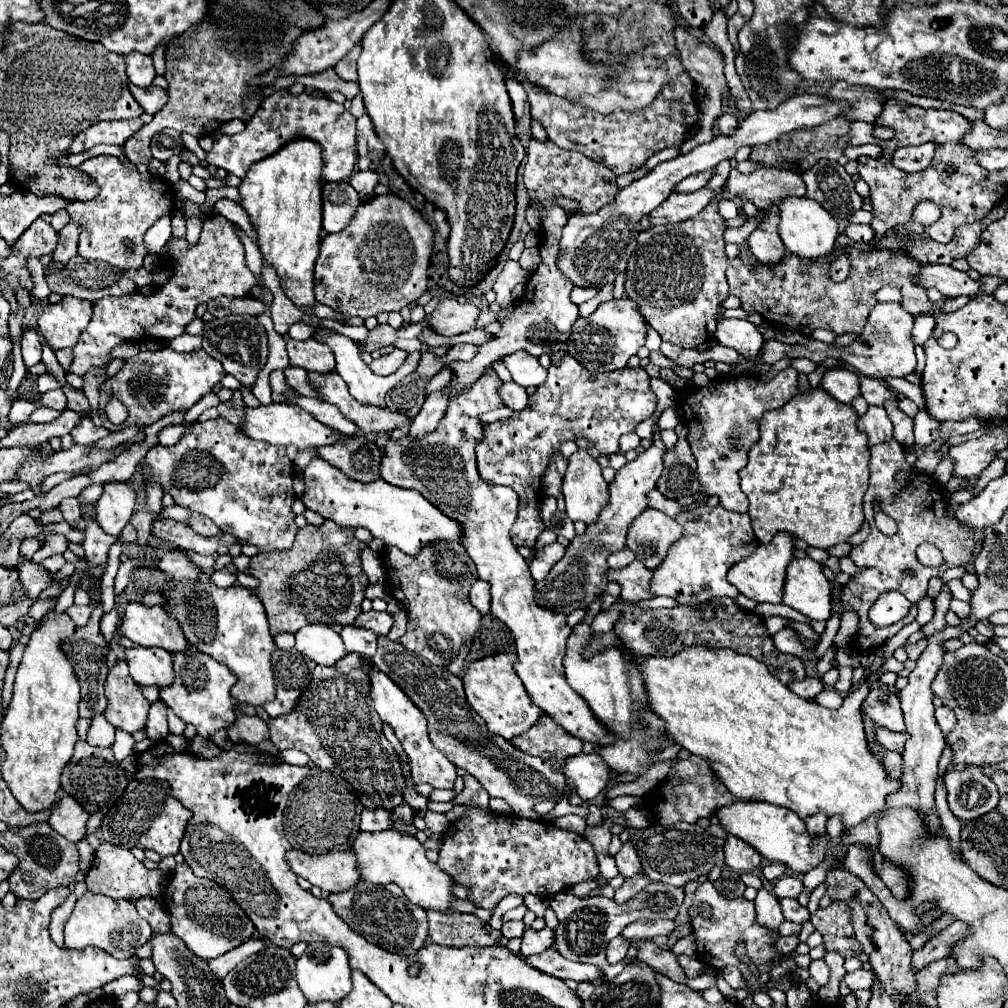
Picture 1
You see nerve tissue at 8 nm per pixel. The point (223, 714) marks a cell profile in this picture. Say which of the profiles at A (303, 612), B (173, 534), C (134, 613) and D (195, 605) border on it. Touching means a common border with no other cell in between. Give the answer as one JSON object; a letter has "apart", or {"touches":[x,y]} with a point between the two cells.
{"A":"apart","B":"apart","C":{"touches":[181,652]},"D":{"touches":[221,663]}}

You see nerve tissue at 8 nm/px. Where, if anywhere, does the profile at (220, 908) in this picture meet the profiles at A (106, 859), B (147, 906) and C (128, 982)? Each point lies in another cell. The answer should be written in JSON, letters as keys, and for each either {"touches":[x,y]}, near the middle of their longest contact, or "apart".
{"A":{"touches":[164,888]},"B":{"touches":[168,913]},"C":"apart"}

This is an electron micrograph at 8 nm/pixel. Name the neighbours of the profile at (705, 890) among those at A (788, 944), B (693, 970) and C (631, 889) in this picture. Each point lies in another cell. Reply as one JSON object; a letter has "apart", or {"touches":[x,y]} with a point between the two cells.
{"A":{"touches":[777,948]},"B":{"touches":[701,961]},"C":"apart"}

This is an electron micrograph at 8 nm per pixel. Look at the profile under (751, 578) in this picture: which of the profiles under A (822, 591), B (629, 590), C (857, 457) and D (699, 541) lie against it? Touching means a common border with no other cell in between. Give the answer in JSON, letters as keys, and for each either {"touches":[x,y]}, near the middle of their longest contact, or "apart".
{"A":{"touches":[784,579]},"B":"apart","C":{"touches":[775,534]},"D":{"touches":[736,563]}}

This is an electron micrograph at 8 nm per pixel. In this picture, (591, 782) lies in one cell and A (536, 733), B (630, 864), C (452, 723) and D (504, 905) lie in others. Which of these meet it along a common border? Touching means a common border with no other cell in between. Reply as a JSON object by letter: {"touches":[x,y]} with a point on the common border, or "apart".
{"A":{"touches":[566,761]},"B":"apart","C":{"touches":[558,770]},"D":"apart"}

